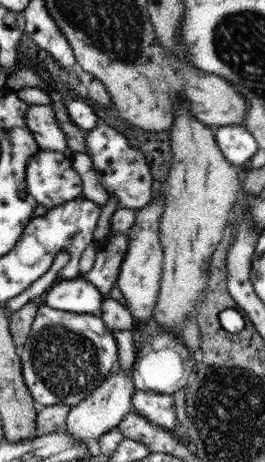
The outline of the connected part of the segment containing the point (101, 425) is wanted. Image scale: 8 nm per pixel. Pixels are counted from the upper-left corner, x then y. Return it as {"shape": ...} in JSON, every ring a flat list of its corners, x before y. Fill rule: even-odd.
{"shape":[[115,363,108,379,94,390,82,403,70,409,70,413,66,417,65,425,59,430,67,433,72,439,78,443,89,443,93,440,99,440,108,430,117,428,123,418,132,412,132,396,135,392,133,388,132,371,124,373,119,370,119,364]]}

